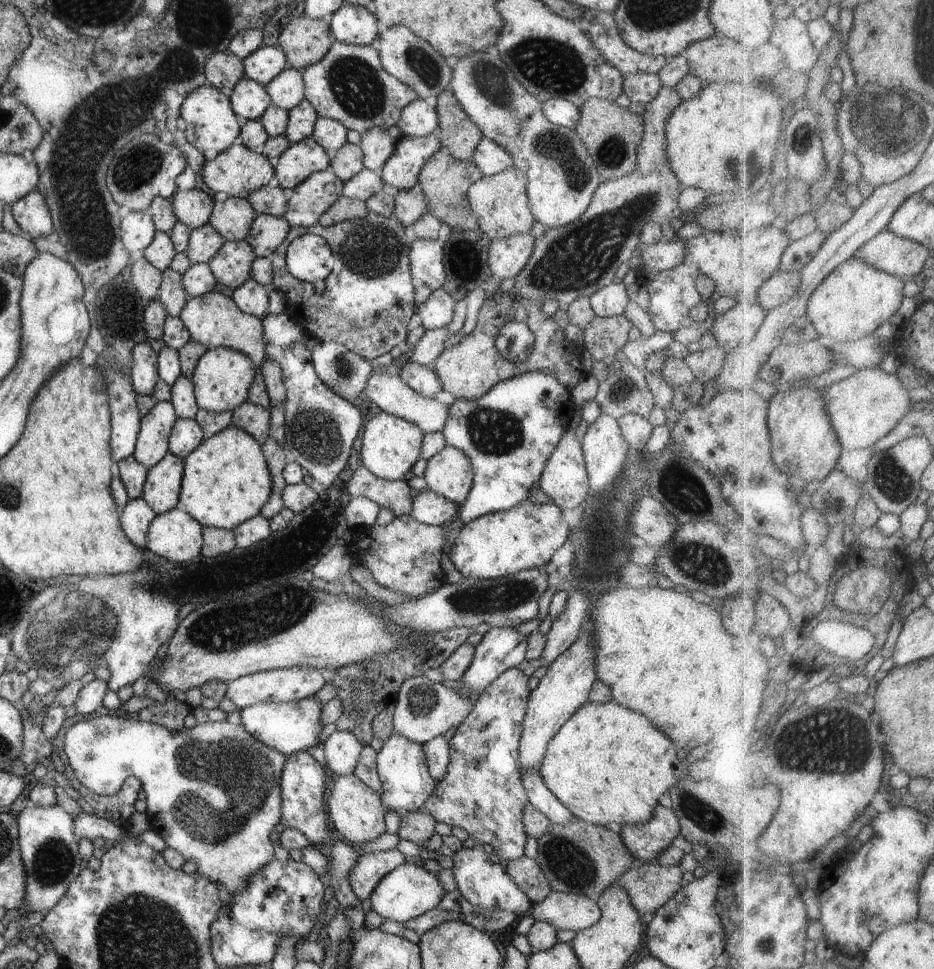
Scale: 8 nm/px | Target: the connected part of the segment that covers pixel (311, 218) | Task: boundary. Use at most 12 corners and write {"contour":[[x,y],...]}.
{"contour":[[314,172],[288,195],[291,227],[318,225],[343,180]]}

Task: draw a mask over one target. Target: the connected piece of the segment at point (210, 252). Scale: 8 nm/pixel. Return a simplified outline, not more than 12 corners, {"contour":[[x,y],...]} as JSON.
{"contour":[[210,224],[191,229],[186,256],[207,263],[225,238]]}

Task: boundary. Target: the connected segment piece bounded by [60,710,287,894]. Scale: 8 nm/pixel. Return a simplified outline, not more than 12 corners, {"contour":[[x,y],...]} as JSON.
{"contour":[[102,711],[60,743],[130,776],[187,868],[240,894],[274,857],[287,756],[214,721]]}

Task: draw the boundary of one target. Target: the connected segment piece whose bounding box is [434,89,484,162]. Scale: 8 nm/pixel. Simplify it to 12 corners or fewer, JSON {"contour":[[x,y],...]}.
{"contour":[[451,90],[435,101],[434,134],[456,160],[469,162],[484,138]]}

